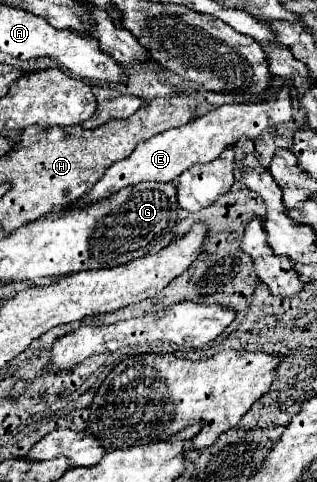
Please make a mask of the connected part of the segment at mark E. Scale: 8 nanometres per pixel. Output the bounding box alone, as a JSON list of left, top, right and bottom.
[78,81,292,205]

